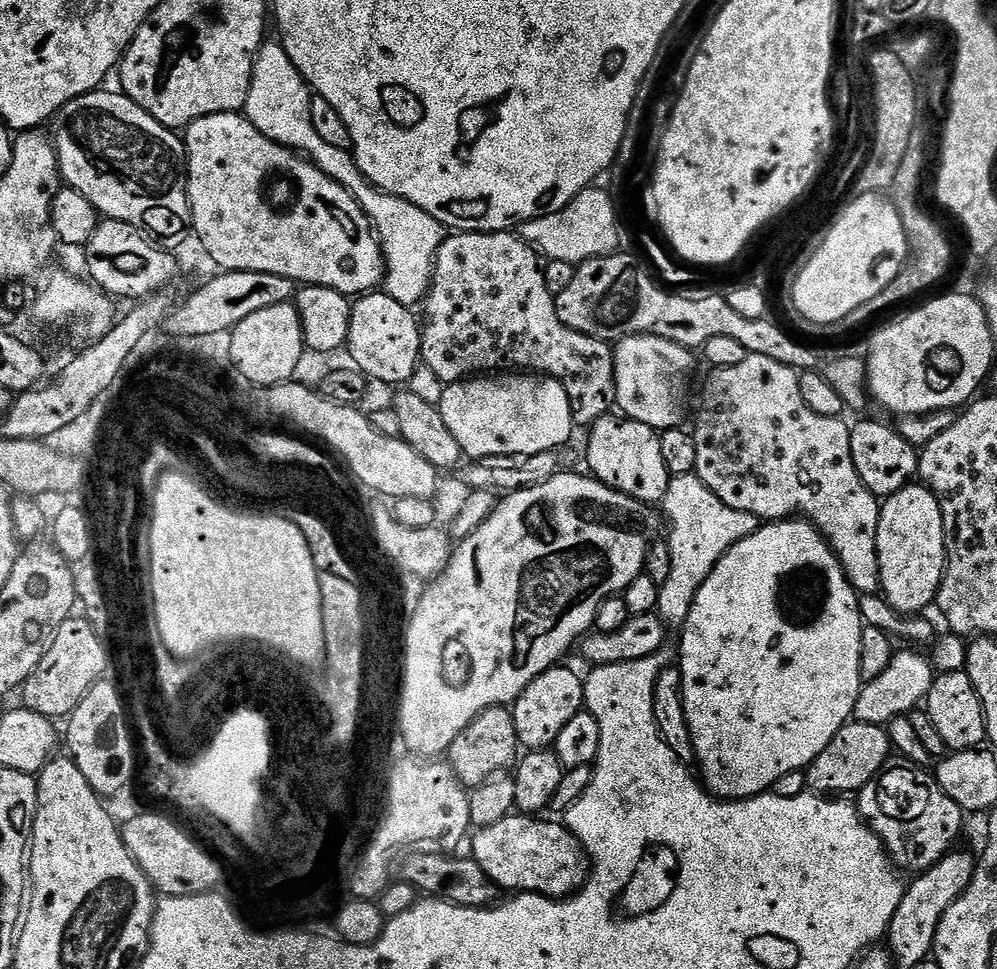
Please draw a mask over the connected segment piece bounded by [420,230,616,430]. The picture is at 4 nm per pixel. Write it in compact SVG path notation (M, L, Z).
M509 230L506 232L456 232L455 234L445 235L442 246L438 250L436 255L436 266L432 269L432 288L428 291L426 297L426 309L428 308L428 324L423 325L422 335L420 337L420 358L423 367L429 368L438 379L441 380L441 385L447 386L450 384L456 384L460 380L467 380L469 378L475 377L477 374L535 374L538 376L548 376L552 380L557 380L560 385L566 390L566 394L570 398L570 410L572 411L572 423L577 429L584 428L583 430L591 429L592 425L596 423L597 420L601 420L602 417L609 415L613 411L614 405L616 403L616 363L614 362L614 348L611 343L607 340L599 340L593 336L587 336L581 332L575 332L572 328L568 328L563 322L558 318L556 313L556 297L550 294L550 290L546 290L546 278L544 277L544 264L542 263L542 257L539 252L536 251L532 245L527 244L523 238L520 237L515 231Z

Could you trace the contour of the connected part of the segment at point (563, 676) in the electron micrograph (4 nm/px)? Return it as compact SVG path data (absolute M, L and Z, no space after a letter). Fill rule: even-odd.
M564 667L551 668L538 678L534 678L534 682L530 682L530 686L526 686L526 690L516 699L516 703L511 705L516 737L525 749L551 749L558 734L562 734L563 728L570 723L570 718L574 718L574 714L578 714L585 707L582 676Z

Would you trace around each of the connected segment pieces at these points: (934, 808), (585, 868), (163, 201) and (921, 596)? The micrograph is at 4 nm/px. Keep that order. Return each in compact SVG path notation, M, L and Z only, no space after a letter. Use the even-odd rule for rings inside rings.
M907 762L893 763L885 767L870 783L860 789L858 793L858 807L864 823L879 836L884 843L884 851L888 853L893 865L897 869L919 874L932 868L943 856L953 851L956 839L960 836L960 827L964 824L966 813L953 800L946 798L946 794L938 786L935 775L920 766L913 766Z
M509 814L498 822L487 824L471 837L471 859L476 860L490 880L501 889L516 888L517 893L536 892L539 896L563 898L573 895L584 887L584 881L590 875L590 860L584 847L576 839L574 833L569 832L563 823L547 824L532 814Z
M104 91L88 92L85 96L66 102L66 106L58 109L50 121L50 135L56 146L63 183L78 190L78 194L86 194L101 217L126 222L128 227L143 230L149 237L157 236L152 237L157 241L164 240L160 242L165 249L176 250L190 236L192 228L184 141L173 129L159 124L123 91Z
M913 482L898 490L898 494L887 497L880 509L878 522L878 566L880 567L880 592L888 605L898 614L920 614L923 608L932 608L940 583L944 577L944 566L948 549L944 546L944 519L936 496L923 483Z

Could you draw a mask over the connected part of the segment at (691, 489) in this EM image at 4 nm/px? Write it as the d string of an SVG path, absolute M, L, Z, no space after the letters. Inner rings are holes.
M695 472L678 474L669 479L662 501L663 508L667 527L668 524L672 527L666 536L666 543L670 546L670 574L666 578L666 582L660 585L658 615L665 625L683 626L690 614L690 606L694 602L698 590L702 590L702 582L706 582L706 578L710 578L714 566L718 566L720 559L739 540L744 540L750 534L754 534L762 526L762 522L754 514L734 510L734 506L726 506L726 502L722 502L722 498L718 498L718 494L714 494L714 490L710 490L710 486L706 486L706 482L702 482L702 478L698 478Z

